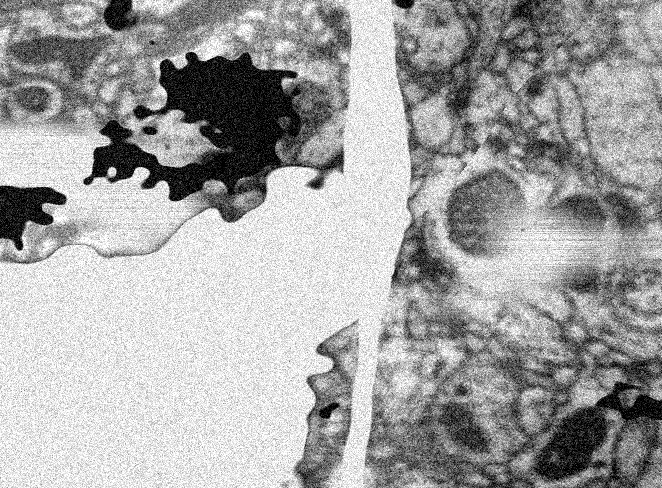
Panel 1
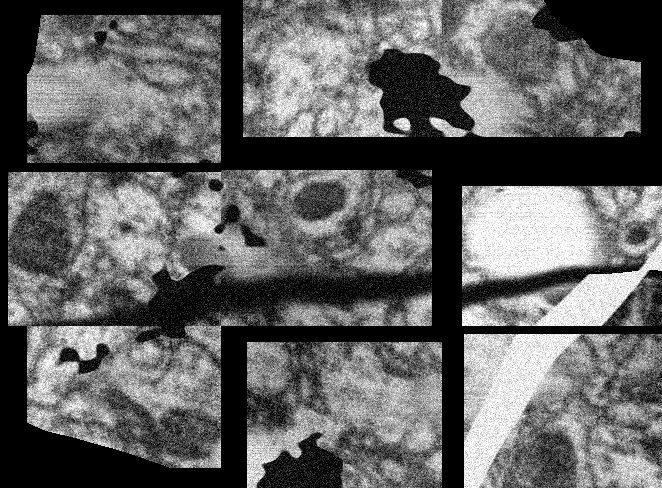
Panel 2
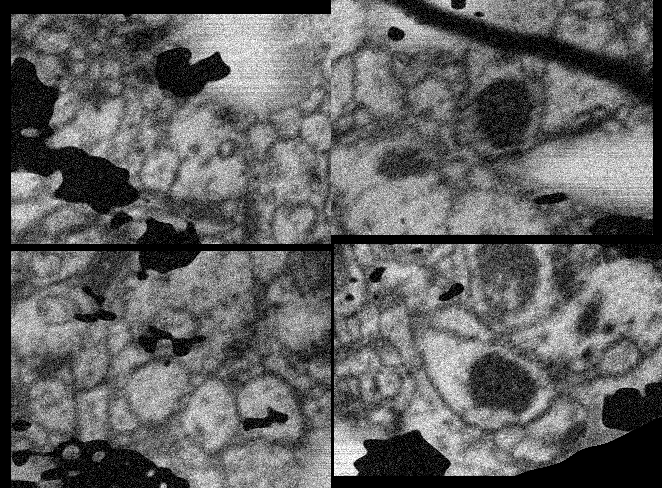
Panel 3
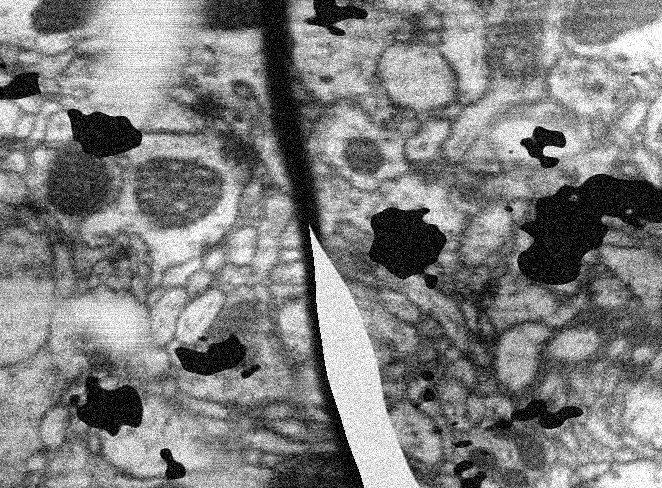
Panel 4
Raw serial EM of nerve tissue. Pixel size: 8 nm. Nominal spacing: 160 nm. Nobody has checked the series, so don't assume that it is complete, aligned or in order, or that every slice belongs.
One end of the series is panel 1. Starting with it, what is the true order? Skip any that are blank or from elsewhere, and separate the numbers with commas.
1, 4, 3, 2

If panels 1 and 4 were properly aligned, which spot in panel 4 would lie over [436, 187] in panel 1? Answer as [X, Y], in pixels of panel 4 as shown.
[177, 254]

